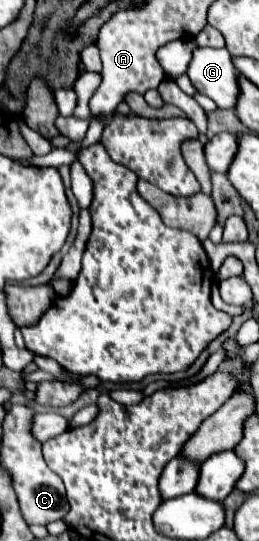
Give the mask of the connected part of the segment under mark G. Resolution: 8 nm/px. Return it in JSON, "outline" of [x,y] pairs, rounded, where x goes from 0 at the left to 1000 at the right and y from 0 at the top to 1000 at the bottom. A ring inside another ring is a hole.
{"outline":[[[753,91],[722,139],[745,161],[822,183],[846,201],[907,201],[923,179],[923,135],[876,91]]]}

